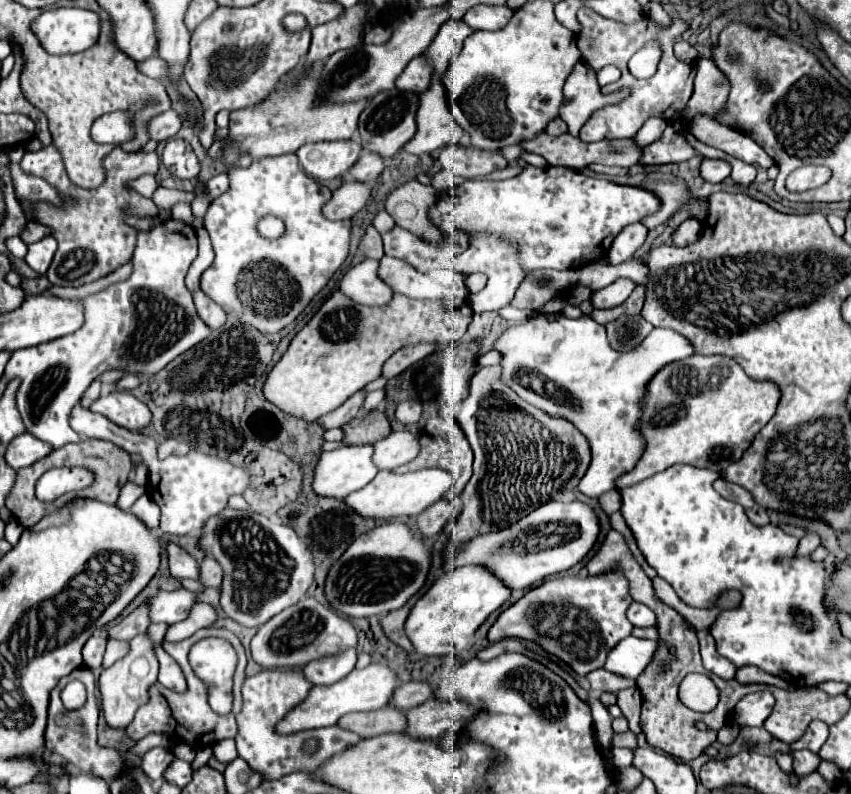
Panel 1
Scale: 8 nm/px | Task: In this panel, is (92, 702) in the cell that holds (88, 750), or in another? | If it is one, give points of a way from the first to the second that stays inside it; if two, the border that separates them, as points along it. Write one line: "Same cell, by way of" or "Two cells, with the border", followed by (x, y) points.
Same cell, by way of (90, 726)

